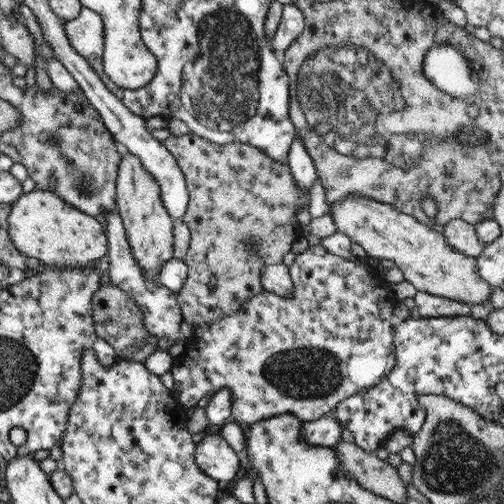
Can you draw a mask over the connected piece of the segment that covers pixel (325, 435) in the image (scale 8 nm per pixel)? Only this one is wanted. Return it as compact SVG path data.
M332 409L318 420L302 421L302 431L301 440L311 446L335 447L341 440L342 425L336 419L335 409Z

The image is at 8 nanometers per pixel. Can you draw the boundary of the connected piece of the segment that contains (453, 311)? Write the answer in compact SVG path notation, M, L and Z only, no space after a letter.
M417 291L413 298L416 302L415 309L422 318L468 317L471 315L471 305L462 302L455 302L420 291Z

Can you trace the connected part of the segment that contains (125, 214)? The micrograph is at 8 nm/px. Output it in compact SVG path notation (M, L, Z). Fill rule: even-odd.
M128 150L120 158L118 176L115 180L115 200L132 248L132 256L136 258L138 266L144 270L144 276L159 280L160 268L173 257L174 219L164 207L158 182L144 168L140 158Z

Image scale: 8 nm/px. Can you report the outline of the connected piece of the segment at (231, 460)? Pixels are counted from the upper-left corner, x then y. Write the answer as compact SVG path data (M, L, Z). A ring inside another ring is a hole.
M207 434L195 447L194 460L206 476L230 484L240 472L240 461L236 453L223 437Z

